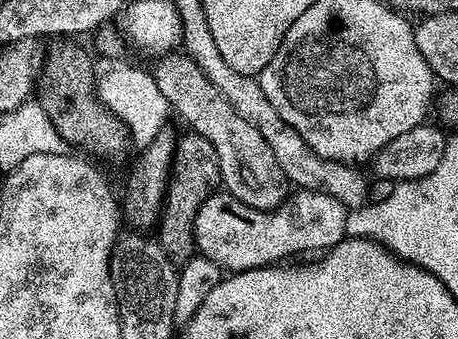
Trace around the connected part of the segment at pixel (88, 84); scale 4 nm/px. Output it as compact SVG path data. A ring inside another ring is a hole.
M61 41L58 43L61 43L58 47L53 45L48 48L48 55L45 56L45 63L36 83L36 98L39 100L42 109L46 111L47 117L51 119L59 137L70 148L76 149L94 160L102 159L105 163L119 162L129 149L131 150L131 136L127 125L97 98L99 75L98 72L93 72L92 57L77 44L77 41Z

